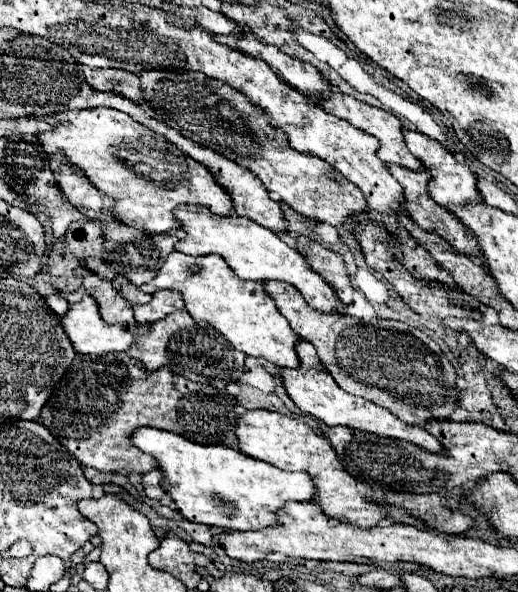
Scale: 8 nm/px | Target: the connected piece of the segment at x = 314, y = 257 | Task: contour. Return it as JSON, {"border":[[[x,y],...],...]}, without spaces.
{"border":[[[300,235],[296,239],[296,249],[308,257],[310,265],[314,265],[314,269],[318,269],[322,277],[326,277],[326,281],[334,285],[334,289],[338,289],[338,297],[342,297],[342,303],[350,305],[354,289],[350,285],[350,275],[346,271],[342,255],[320,245],[318,241],[312,241],[306,235]]]}

